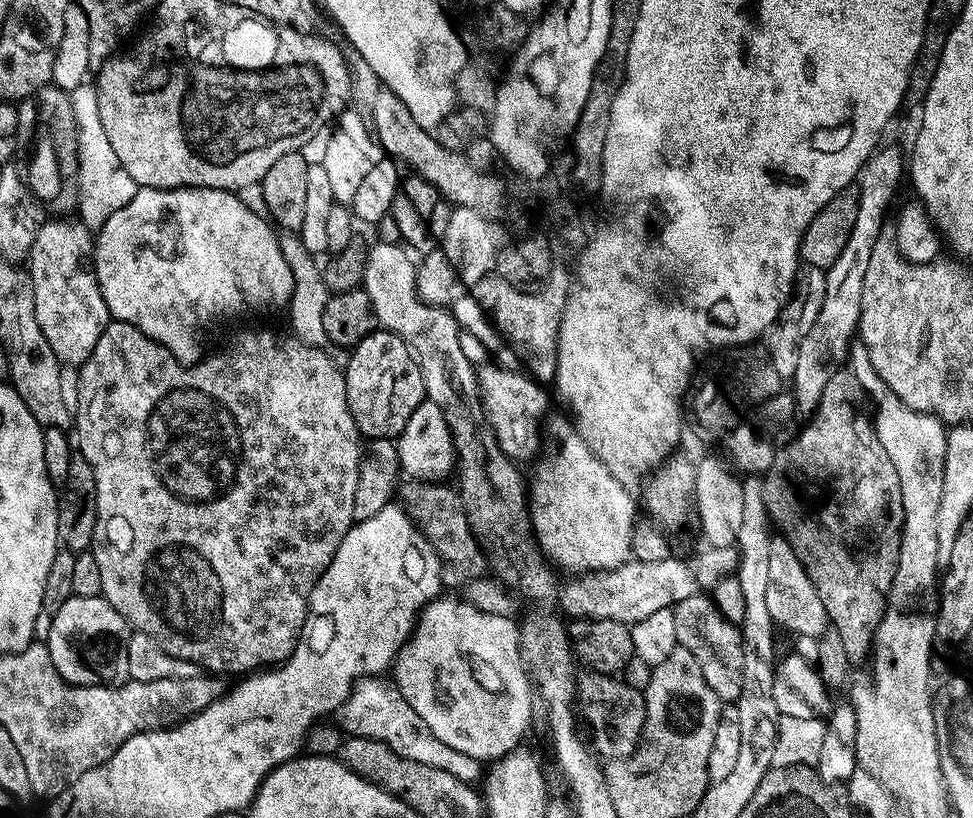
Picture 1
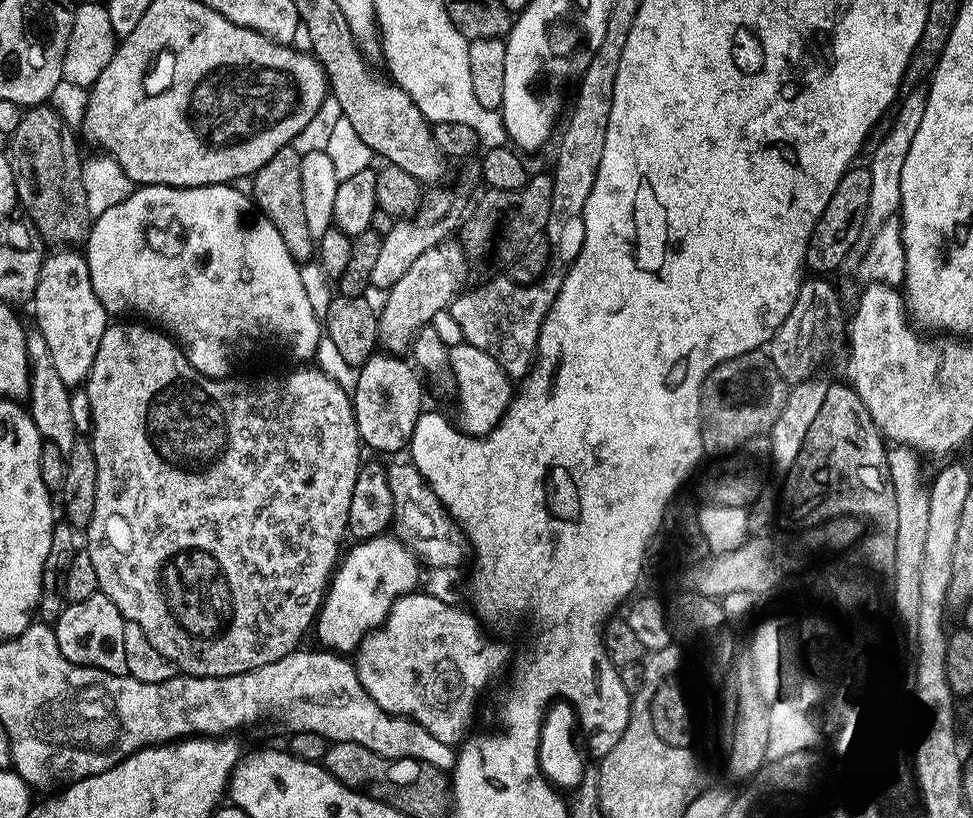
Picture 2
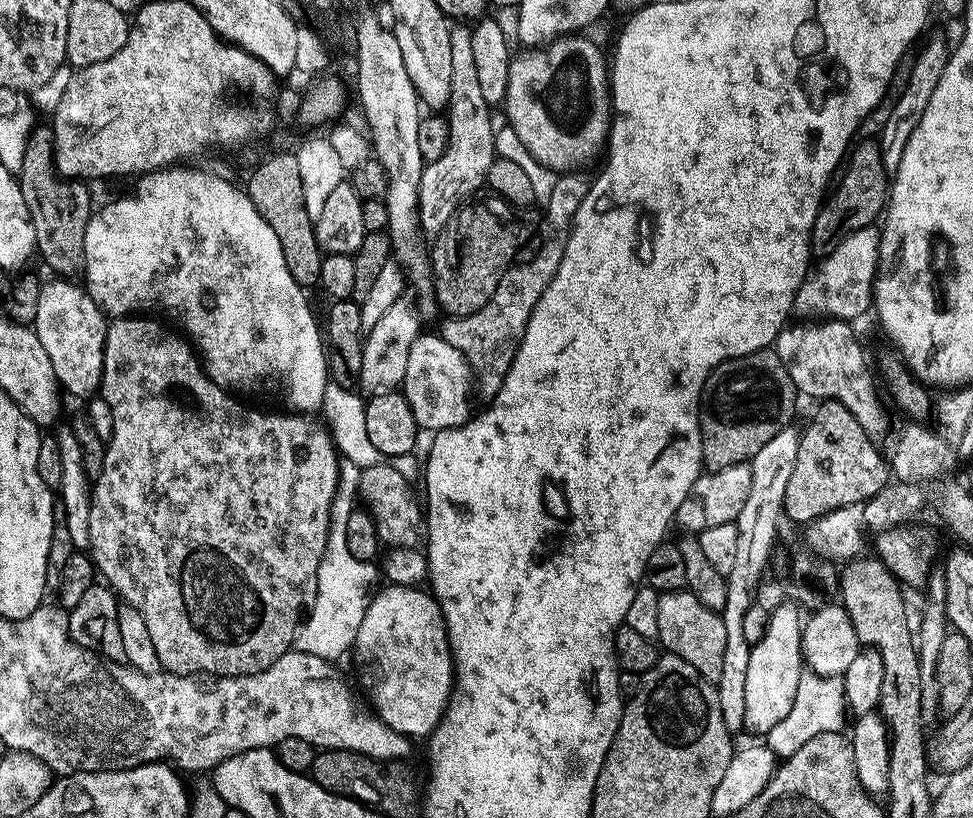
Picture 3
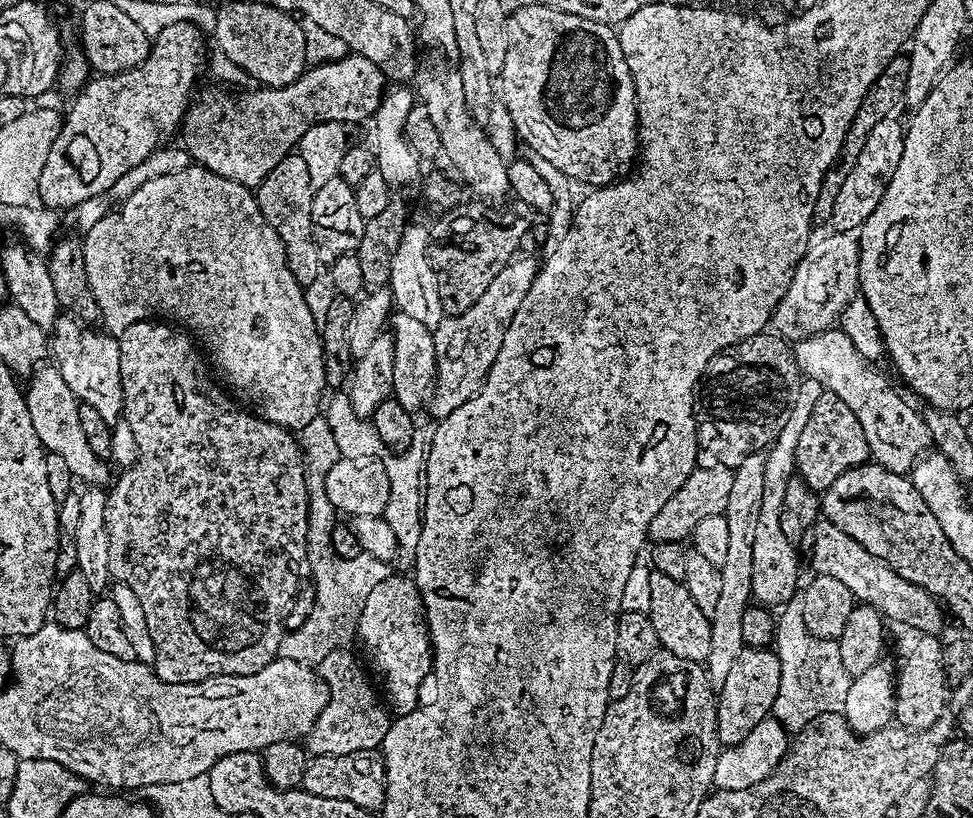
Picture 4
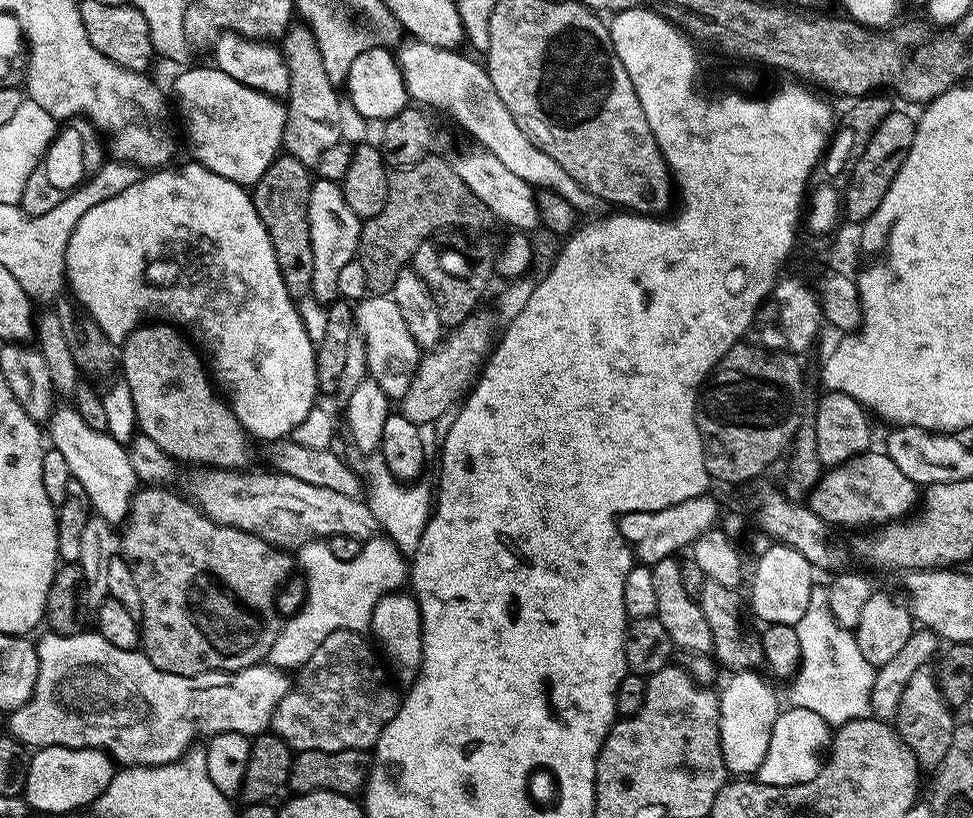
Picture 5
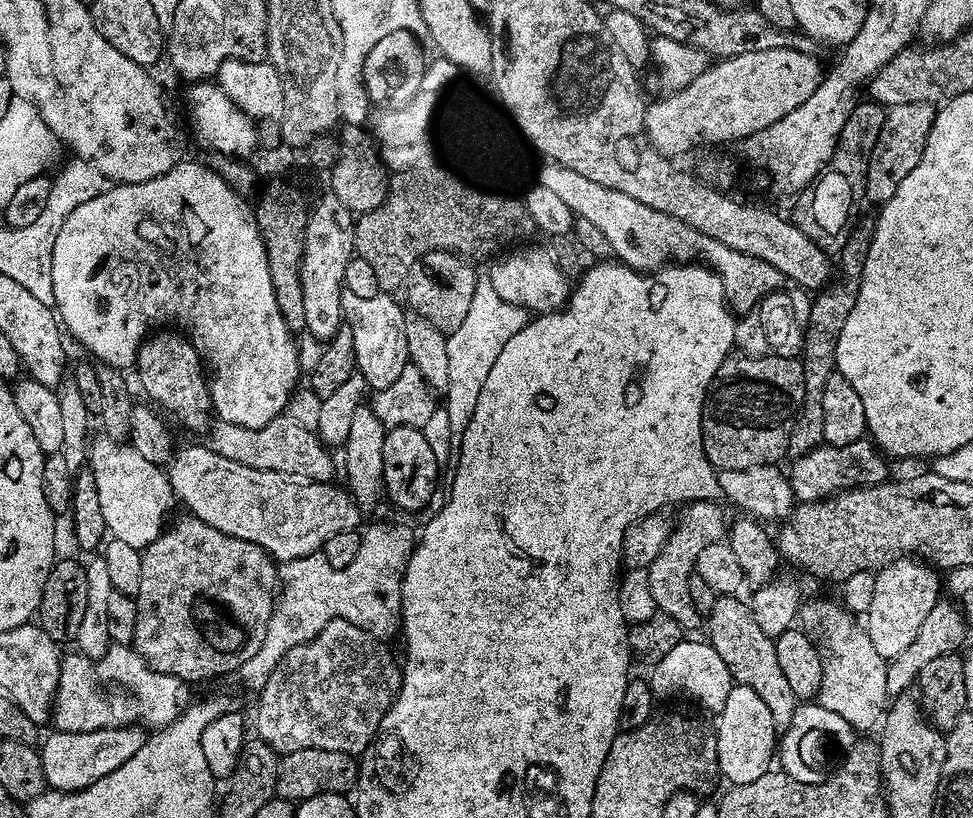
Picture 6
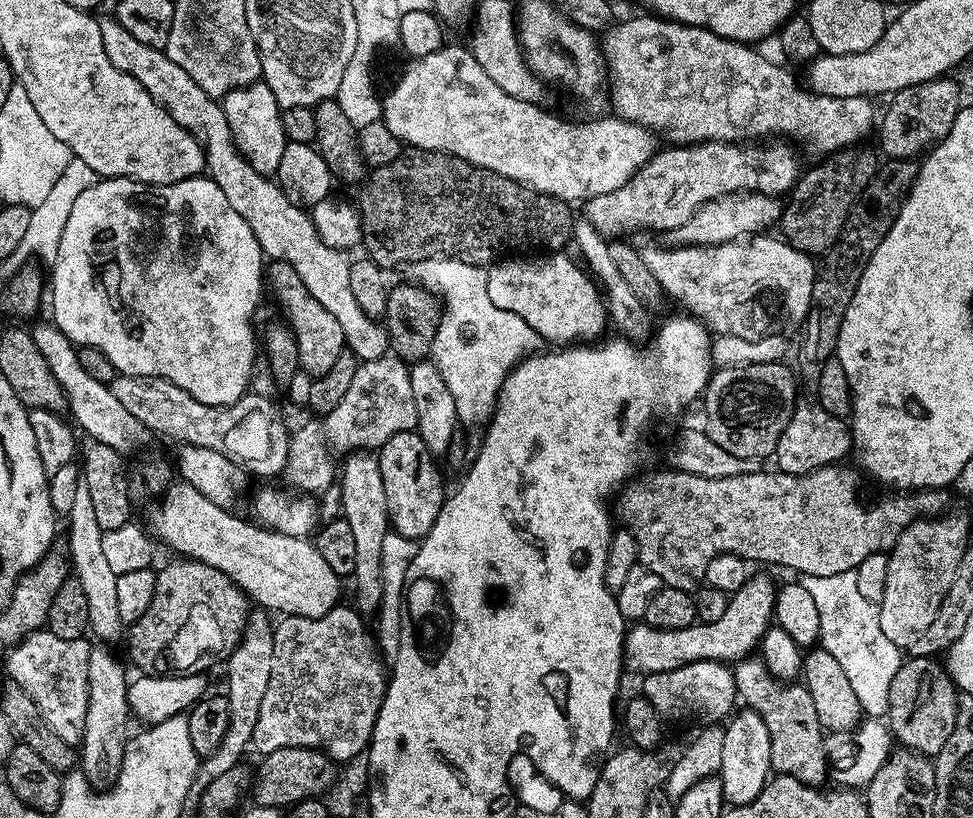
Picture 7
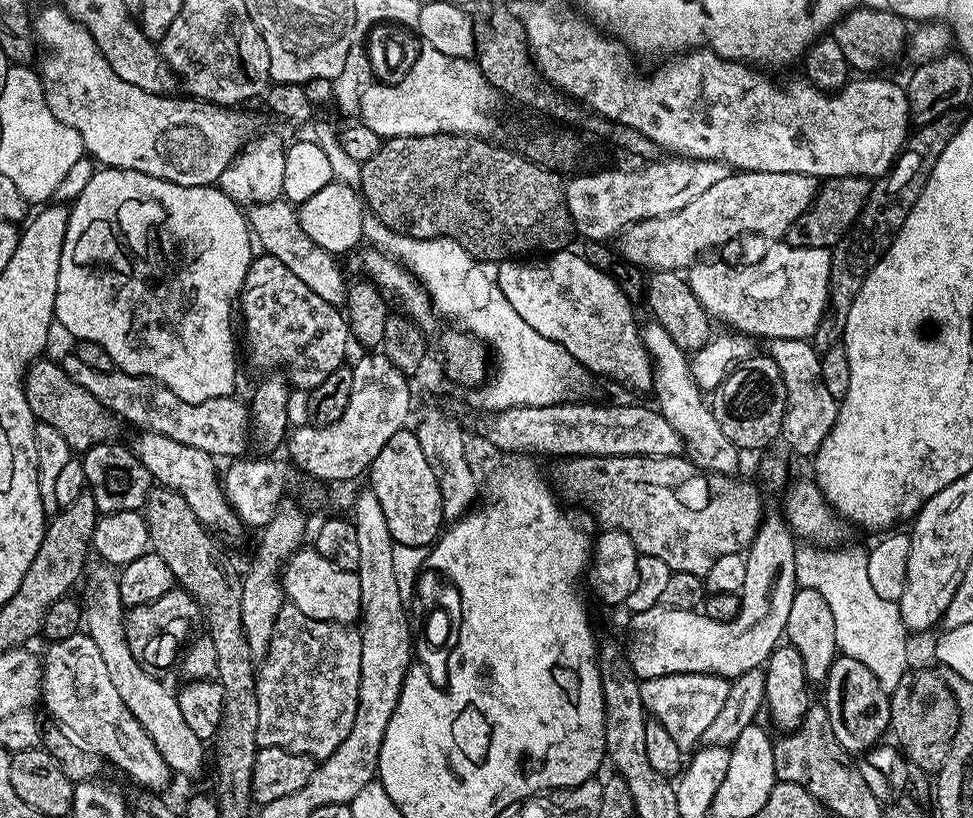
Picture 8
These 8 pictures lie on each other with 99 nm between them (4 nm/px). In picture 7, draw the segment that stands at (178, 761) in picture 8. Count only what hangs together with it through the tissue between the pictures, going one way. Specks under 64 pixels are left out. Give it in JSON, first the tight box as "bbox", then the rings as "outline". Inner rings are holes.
{"bbox":[66,475,124,644],"outline":[[[84,475],[78,478],[77,491],[74,493],[73,505],[69,510],[66,520],[68,523],[68,545],[70,566],[74,578],[86,593],[87,616],[89,631],[96,634],[106,644],[112,644],[124,634],[124,625],[121,614],[118,613],[117,574],[108,565],[103,556],[102,538],[104,531],[96,519],[90,488]]]}

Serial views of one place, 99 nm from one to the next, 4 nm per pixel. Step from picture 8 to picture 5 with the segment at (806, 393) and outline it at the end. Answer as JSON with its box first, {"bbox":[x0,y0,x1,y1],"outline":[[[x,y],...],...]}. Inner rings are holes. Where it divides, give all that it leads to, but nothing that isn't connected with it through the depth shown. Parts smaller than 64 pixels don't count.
{"bbox":[806,450,919,528],"outline":[[[869,450],[825,471],[819,483],[811,489],[806,504],[814,514],[830,526],[836,524],[846,528],[860,528],[870,524],[871,526],[883,526],[905,519],[915,509],[919,496],[918,486],[912,483],[910,478],[902,473],[902,470],[898,469],[894,460],[885,451]]]}

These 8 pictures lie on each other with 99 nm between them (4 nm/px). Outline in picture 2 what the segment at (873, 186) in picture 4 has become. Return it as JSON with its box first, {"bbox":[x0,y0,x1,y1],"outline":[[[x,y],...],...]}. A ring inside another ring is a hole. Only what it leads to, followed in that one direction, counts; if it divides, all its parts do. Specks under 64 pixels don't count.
{"bbox":[804,166,870,274],"outline":[[[853,166],[838,182],[838,190],[830,198],[822,218],[812,231],[812,237],[804,259],[807,271],[812,274],[832,274],[836,267],[847,258],[856,244],[856,235],[862,232],[867,218],[867,207],[870,199],[870,174],[867,167]]]}

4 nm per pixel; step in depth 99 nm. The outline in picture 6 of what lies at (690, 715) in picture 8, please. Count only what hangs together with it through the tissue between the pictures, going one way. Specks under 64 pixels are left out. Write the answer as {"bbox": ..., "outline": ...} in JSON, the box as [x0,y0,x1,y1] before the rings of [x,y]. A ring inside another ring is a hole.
{"bbox":[650,638,734,714],"outline":[[[682,638],[670,654],[666,654],[661,660],[651,665],[652,676],[650,683],[653,697],[664,700],[672,700],[677,696],[680,700],[689,700],[692,704],[701,704],[711,714],[719,714],[722,706],[726,706],[726,698],[730,698],[730,690],[734,681],[726,662],[722,662],[718,650],[714,650],[711,644],[700,640],[688,640]]]}

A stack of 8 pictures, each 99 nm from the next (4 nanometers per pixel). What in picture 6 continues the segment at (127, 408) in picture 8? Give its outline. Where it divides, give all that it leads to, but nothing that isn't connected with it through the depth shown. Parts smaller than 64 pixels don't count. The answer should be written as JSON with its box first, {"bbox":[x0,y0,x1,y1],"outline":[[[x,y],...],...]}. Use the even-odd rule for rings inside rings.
{"bbox":[206,414,338,484],"outline":[[[281,414],[275,416],[269,424],[261,428],[243,428],[237,424],[216,422],[211,425],[212,433],[206,439],[207,447],[218,454],[230,458],[234,462],[242,462],[242,466],[250,466],[254,470],[270,470],[283,472],[284,475],[301,480],[313,480],[319,484],[329,483],[332,475],[337,475],[338,468],[332,465],[333,454],[317,433],[303,429],[293,418]]]}

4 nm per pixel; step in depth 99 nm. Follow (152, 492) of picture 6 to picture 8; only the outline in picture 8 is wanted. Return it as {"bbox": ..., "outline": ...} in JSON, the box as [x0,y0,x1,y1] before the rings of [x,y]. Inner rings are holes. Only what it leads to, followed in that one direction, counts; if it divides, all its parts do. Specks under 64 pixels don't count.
{"bbox":[282,550,360,626],"outline":[[[299,550],[289,558],[282,571],[284,595],[302,614],[330,624],[352,626],[360,617],[360,583],[356,573],[338,570],[334,562],[326,562],[315,550]]]}

